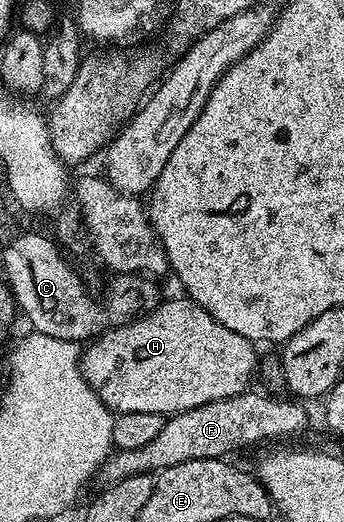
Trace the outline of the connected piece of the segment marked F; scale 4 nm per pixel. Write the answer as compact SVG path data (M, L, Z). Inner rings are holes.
M248 390L233 398L221 398L193 410L174 413L170 418L164 419L161 434L157 434L157 438L153 438L149 446L141 446L141 450L112 451L102 466L101 476L104 476L107 484L115 484L133 474L158 474L181 462L227 458L234 448L247 448L250 444L261 443L262 440L271 440L277 436L295 436L306 430L307 412L298 399L278 400L275 396L266 396L263 392L255 391Z

